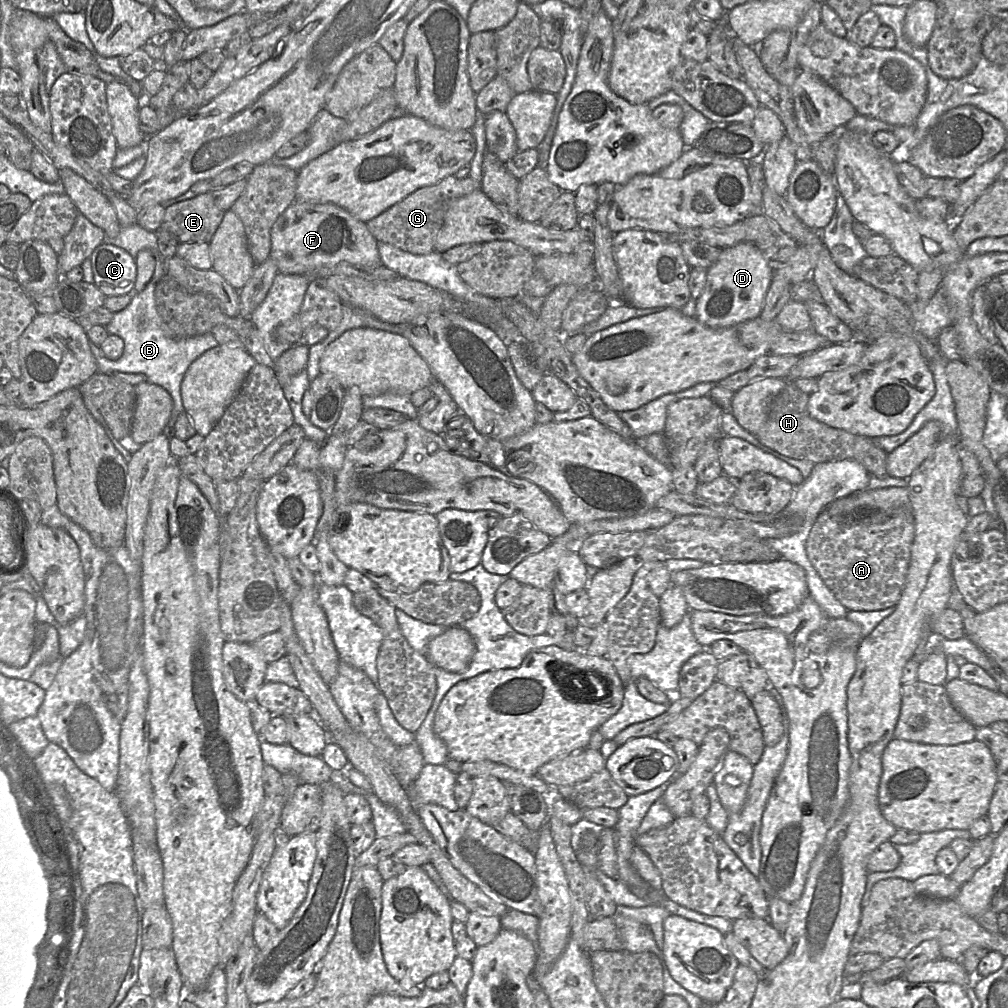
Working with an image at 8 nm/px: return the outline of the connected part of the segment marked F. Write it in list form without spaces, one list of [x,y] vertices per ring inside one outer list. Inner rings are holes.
[[[295,200],[273,224],[270,238],[269,258],[274,260],[278,272],[282,274],[308,276],[315,270],[342,261],[363,266],[383,265],[378,241],[371,235],[366,223],[331,203],[313,204]]]

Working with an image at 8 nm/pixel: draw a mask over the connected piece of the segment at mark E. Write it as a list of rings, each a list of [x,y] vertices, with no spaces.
[[[208,192],[167,207],[161,228],[173,233],[180,244],[209,244],[224,213]]]

